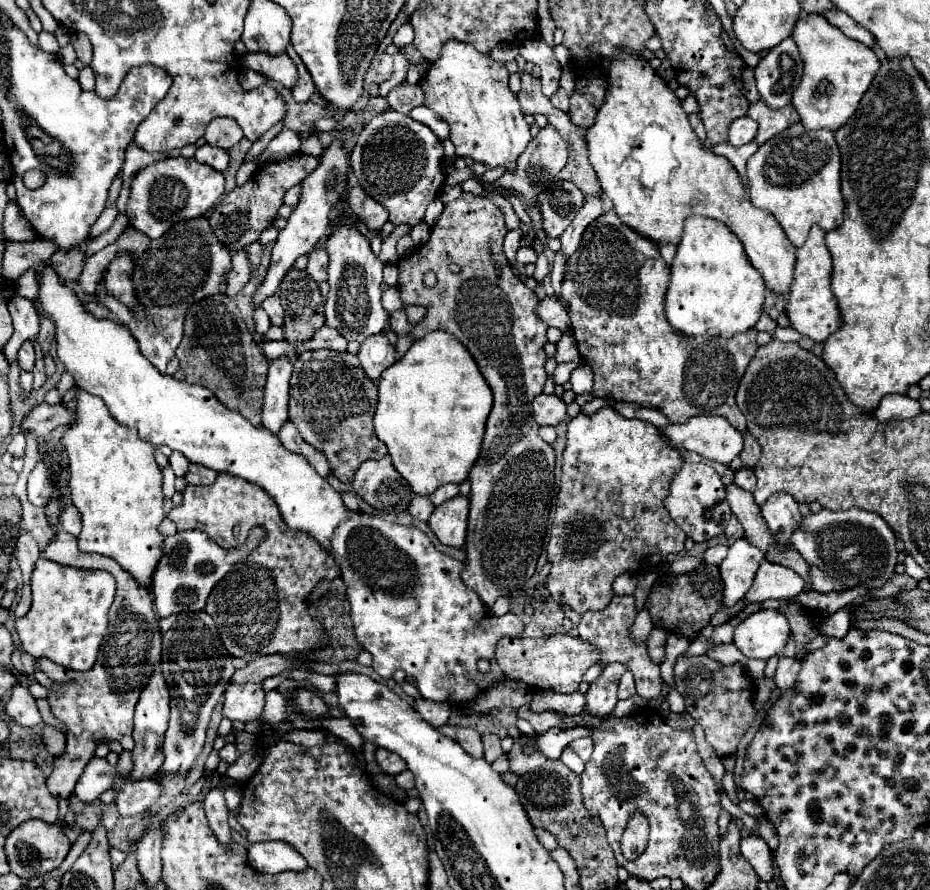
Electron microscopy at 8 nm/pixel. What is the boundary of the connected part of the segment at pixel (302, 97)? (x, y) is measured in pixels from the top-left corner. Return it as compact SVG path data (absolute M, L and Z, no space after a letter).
M289 46L287 48L289 50L289 56L291 56L291 60L295 62L295 66L297 66L297 70L299 70L299 78L297 78L297 84L293 86L293 98L295 98L295 102L299 102L299 104L303 104L303 102L309 102L309 98L311 98L311 94L315 92L315 84L313 84L313 78L309 76L309 72L307 72L307 68L303 66L303 62L301 62L301 58L293 52L293 48Z

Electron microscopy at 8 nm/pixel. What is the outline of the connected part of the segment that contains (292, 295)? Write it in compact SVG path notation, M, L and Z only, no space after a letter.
M291 268L279 288L279 298L285 308L285 338L289 342L307 340L325 324L319 284L311 280L309 272Z

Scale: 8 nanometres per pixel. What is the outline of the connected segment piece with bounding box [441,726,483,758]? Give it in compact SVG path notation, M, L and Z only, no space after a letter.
M445 726L441 728L443 734L449 734L453 740L459 742L459 746L471 754L473 758L483 758L483 742L477 730L471 728L455 728L455 726Z

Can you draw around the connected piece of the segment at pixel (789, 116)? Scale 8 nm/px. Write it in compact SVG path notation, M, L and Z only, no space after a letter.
M755 100L755 102L749 104L747 116L753 118L759 124L759 130L757 130L757 136L755 136L755 142L759 146L765 144L775 134L779 134L785 128L793 126L795 122L799 122L799 116L797 116L793 106L771 110L771 108L767 108L767 104L761 104L761 100Z

